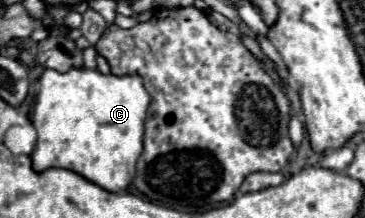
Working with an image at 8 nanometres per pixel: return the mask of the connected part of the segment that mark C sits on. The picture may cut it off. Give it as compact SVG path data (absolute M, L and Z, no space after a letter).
M45 69L39 77L37 101L33 107L31 123L37 129L37 145L31 153L33 169L71 169L85 177L87 181L109 189L111 193L121 193L129 187L137 159L143 151L143 123L147 117L147 107L151 103L151 95L145 91L141 77L137 75L101 75L91 69L69 69L67 73L59 73L55 69Z

